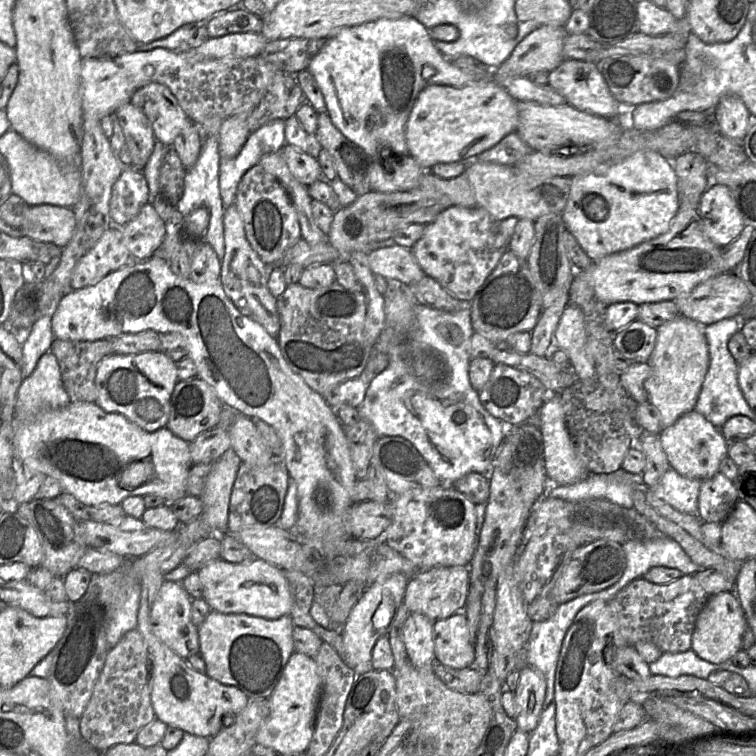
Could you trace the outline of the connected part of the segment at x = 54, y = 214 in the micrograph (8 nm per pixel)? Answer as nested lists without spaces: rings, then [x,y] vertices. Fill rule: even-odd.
[[[43,204],[26,209],[19,229],[23,236],[63,248],[71,240],[75,227],[73,208]]]

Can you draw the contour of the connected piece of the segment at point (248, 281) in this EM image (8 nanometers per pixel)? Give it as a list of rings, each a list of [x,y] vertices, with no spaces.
[[[235,204],[224,212],[225,254],[221,260],[220,281],[225,294],[246,317],[260,324],[271,336],[277,337],[281,323],[277,300],[268,288],[272,266],[264,263],[248,242],[243,221]]]

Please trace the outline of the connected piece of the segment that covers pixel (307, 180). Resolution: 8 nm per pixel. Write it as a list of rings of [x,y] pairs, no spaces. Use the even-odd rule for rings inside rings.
[[[285,144],[280,149],[291,174],[301,183],[309,185],[322,176],[317,157],[312,153],[301,152]]]

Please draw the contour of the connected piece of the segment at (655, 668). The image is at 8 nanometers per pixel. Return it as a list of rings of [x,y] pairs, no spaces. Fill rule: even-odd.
[[[689,649],[687,651],[679,653],[671,653],[671,652],[663,653],[659,659],[649,664],[649,671],[651,675],[661,675],[667,677],[679,677],[682,675],[691,675],[700,679],[706,679],[712,672],[716,670],[728,669],[731,673],[737,674],[733,671],[733,667],[737,666],[734,666],[729,662],[724,662],[721,664],[710,663],[700,658],[695,651]]]

